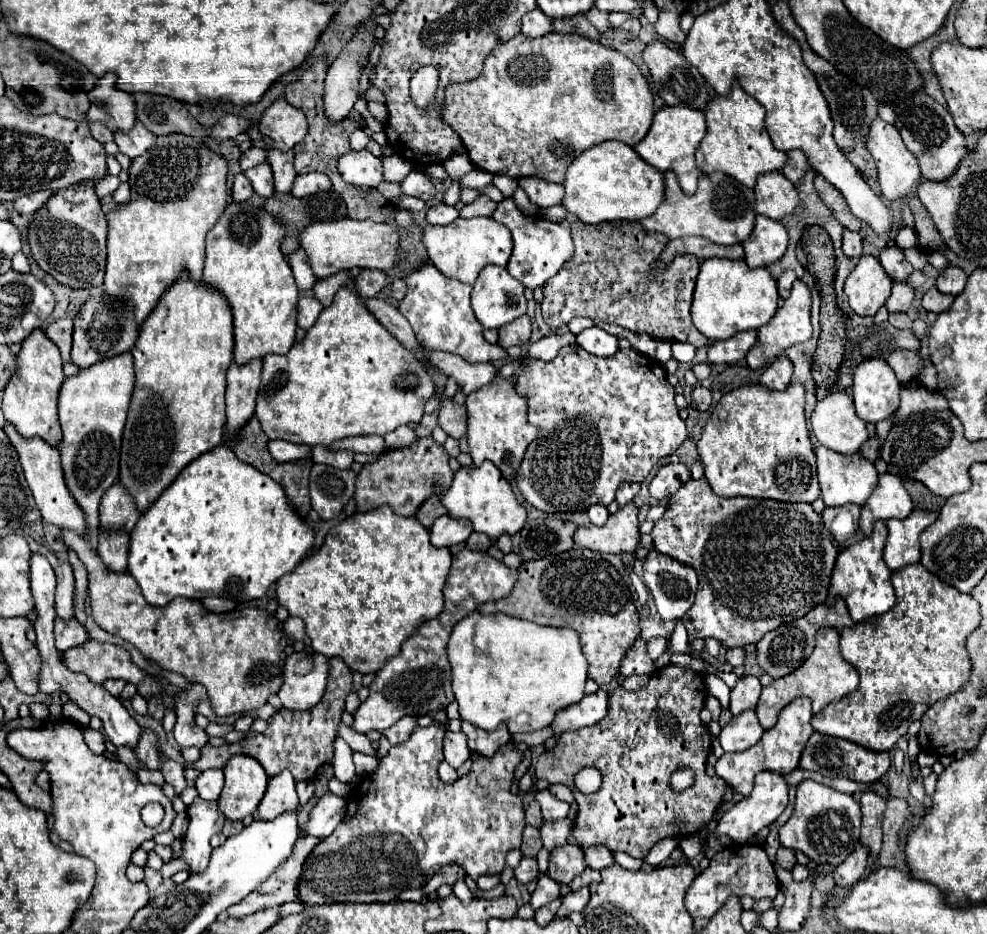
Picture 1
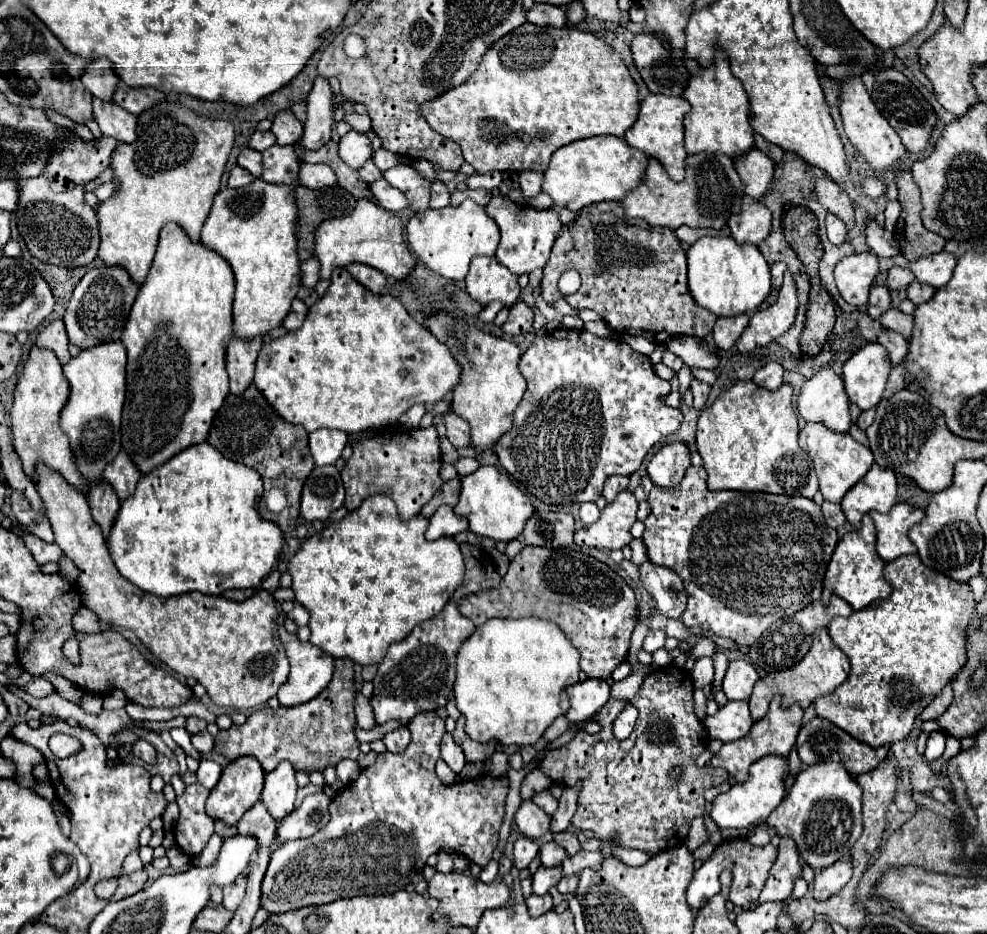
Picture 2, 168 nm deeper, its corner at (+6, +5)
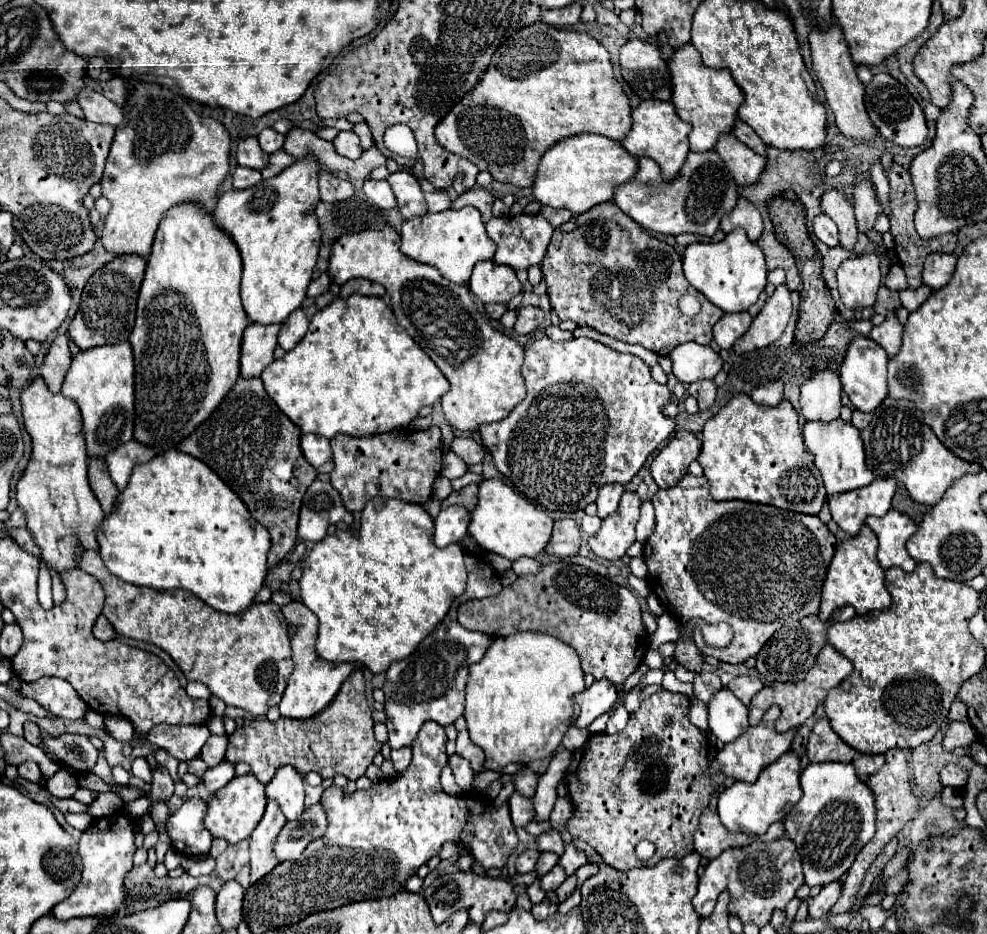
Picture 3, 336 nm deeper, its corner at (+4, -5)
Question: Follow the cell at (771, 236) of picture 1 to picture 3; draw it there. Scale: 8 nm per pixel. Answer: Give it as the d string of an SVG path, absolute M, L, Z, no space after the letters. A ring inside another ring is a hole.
M739 197L737 205L735 205L735 211L731 211L731 215L725 215L723 217L723 223L721 223L721 229L725 233L731 233L733 229L737 227L743 227L747 231L747 237L749 241L757 241L763 233L763 221L761 221L761 213L757 211L757 207L753 203L749 203L747 199Z

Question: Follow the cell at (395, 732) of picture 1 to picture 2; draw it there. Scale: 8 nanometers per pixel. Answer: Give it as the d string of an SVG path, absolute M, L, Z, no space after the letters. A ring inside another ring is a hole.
M399 727L399 729L395 729L383 737L383 743L387 745L387 751L391 751L391 753L405 751L409 741L411 741L411 735L409 735L407 727Z

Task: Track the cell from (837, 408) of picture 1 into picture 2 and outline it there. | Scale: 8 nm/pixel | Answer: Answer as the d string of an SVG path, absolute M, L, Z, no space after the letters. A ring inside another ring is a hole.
M821 369L815 373L801 387L797 411L809 423L825 423L837 433L847 433L851 417L843 379L831 369Z

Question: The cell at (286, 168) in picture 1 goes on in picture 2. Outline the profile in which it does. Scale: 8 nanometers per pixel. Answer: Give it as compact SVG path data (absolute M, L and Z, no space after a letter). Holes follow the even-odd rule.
M271 145L263 151L263 179L269 183L291 183L299 173L299 157L291 145Z

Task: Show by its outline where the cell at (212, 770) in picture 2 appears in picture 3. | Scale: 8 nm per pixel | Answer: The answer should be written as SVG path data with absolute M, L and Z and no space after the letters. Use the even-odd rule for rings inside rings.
M223 761L223 763L219 763L217 767L211 767L211 769L205 771L203 783L205 783L205 787L209 789L209 793L213 795L213 793L219 791L221 787L225 787L233 777L235 777L233 765L227 763L227 761Z

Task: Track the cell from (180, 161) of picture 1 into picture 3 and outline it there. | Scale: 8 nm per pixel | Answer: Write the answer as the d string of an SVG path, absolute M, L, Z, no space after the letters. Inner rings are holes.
M129 81L129 85L133 101L125 111L127 123L115 131L117 135L101 179L103 197L111 201L101 243L117 257L147 257L155 231L171 207L195 203L207 213L213 213L217 189L229 173L231 139L219 121L197 115L181 95L143 81ZM135 91L139 91L139 95Z

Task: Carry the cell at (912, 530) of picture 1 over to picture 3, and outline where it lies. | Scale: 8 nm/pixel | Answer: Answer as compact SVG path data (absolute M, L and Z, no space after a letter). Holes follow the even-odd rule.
M891 509L883 517L867 517L865 523L873 529L873 533L879 539L877 561L883 569L901 567L903 571L913 571L917 567L915 559L905 549L905 543L917 531L915 521Z

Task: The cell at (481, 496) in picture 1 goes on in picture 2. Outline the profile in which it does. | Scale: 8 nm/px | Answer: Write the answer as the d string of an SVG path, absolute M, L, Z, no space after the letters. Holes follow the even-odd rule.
M479 467L475 473L461 477L461 483L463 489L459 503L455 505L455 513L467 517L469 529L477 535L509 543L523 533L525 521L535 513L529 497L513 485L509 475L501 473L497 467Z

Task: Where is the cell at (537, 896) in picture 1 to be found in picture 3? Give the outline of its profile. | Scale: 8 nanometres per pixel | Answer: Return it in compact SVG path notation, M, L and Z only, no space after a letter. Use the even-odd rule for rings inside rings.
M555 865L555 867L553 867L549 873L545 873L543 877L539 877L543 891L555 891L565 879L567 879L567 875L565 875L565 871L563 871L559 865Z

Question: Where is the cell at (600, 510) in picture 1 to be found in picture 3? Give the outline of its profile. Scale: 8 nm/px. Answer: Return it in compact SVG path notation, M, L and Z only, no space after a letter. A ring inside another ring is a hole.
M585 515L585 517L581 519L581 531L587 533L587 535L595 535L595 533L599 531L599 527L601 527L601 519L599 519L597 515L595 515L595 517Z

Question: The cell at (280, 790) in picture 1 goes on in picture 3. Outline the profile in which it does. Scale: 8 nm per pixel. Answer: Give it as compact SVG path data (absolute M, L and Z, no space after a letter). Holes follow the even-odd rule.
M291 765L279 767L275 777L267 783L265 791L267 797L281 807L287 821L295 821L305 811L303 777Z

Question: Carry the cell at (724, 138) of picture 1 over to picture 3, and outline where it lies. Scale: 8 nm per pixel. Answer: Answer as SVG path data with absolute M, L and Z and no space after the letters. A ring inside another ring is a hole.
M689 43L687 47L681 47L675 51L675 55L669 61L671 77L673 77L673 105L683 121L693 125L693 131L689 133L689 147L691 151L715 151L715 145L721 135L727 135L735 127L737 109L745 101L743 91L733 81L731 73L727 69L709 69L701 63L699 53Z

